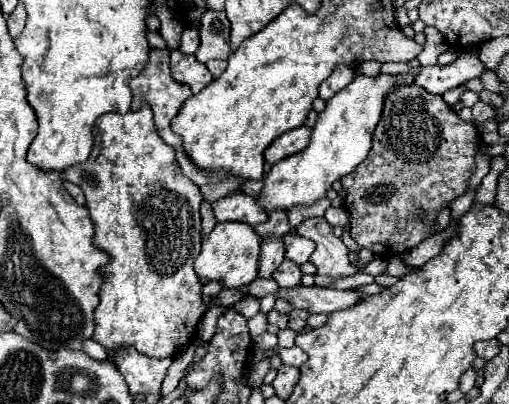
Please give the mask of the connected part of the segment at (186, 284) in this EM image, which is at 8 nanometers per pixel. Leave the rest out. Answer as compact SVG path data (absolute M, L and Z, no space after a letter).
M142 105L136 113L106 113L98 117L94 139L96 143L86 163L64 169L64 179L78 185L86 195L86 207L94 223L92 243L110 255L108 265L100 269L104 283L98 291L100 305L94 311L96 329L92 339L106 349L132 345L148 357L176 357L176 353L182 353L182 347L196 339L198 323L206 313L200 293L202 285L192 267L202 245L200 189L180 169L176 171L176 153L160 139L148 105Z

